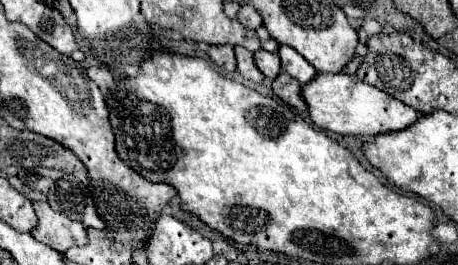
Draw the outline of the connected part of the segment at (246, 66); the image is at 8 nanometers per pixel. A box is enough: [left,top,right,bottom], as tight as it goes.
[235,48,265,84]

